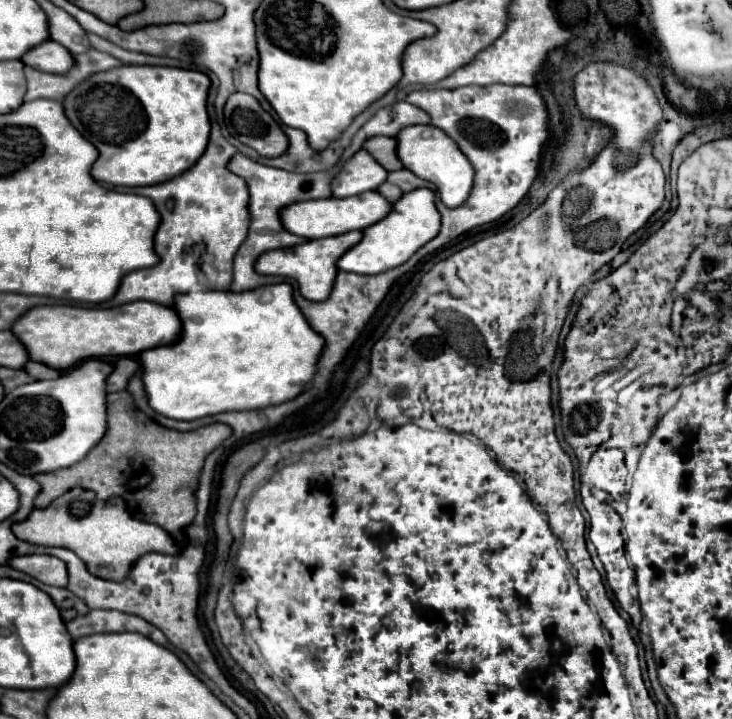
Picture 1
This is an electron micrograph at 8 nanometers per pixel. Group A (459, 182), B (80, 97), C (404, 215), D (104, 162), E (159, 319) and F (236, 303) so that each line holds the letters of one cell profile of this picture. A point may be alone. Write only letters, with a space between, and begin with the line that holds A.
A
B D
C
E
F

